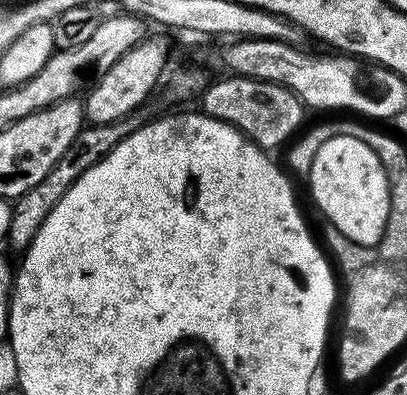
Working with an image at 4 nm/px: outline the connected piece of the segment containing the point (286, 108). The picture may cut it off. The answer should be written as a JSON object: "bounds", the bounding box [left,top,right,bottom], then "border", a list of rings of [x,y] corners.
{"bounds":[200,74,306,150],"border":[[[235,74],[225,77],[214,84],[209,83],[201,93],[200,108],[205,115],[234,125],[239,132],[265,150],[278,147],[284,139],[287,141],[301,127],[300,119],[306,115],[306,109],[288,88]]]}

